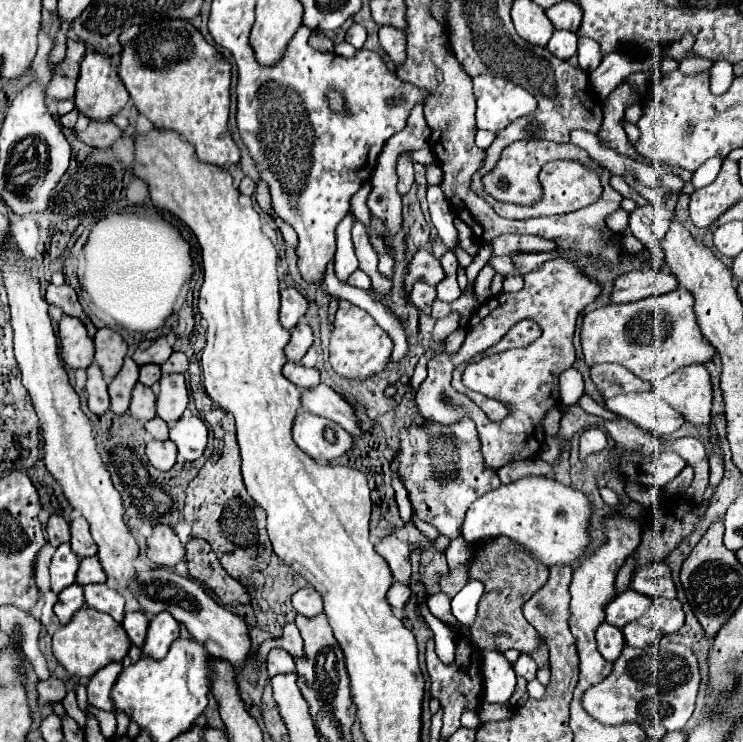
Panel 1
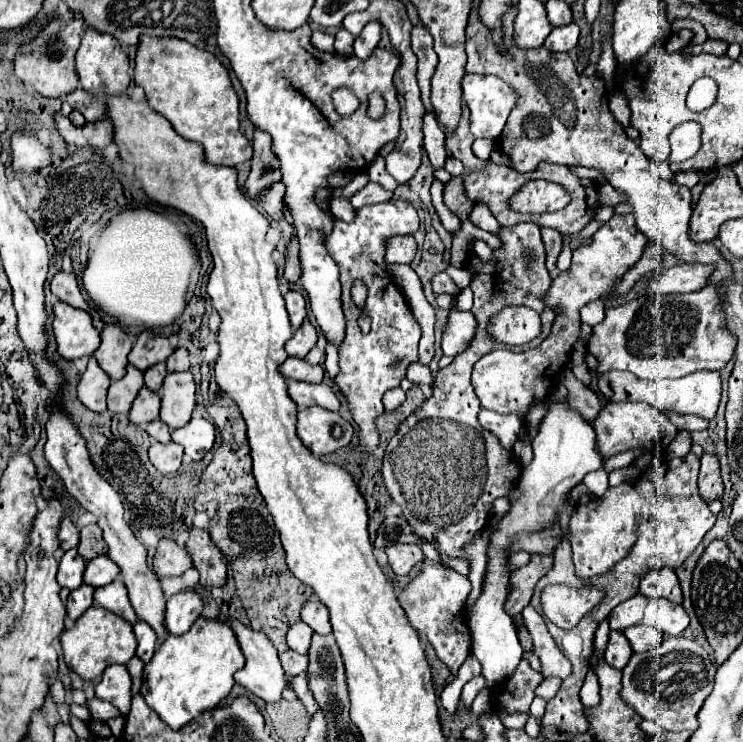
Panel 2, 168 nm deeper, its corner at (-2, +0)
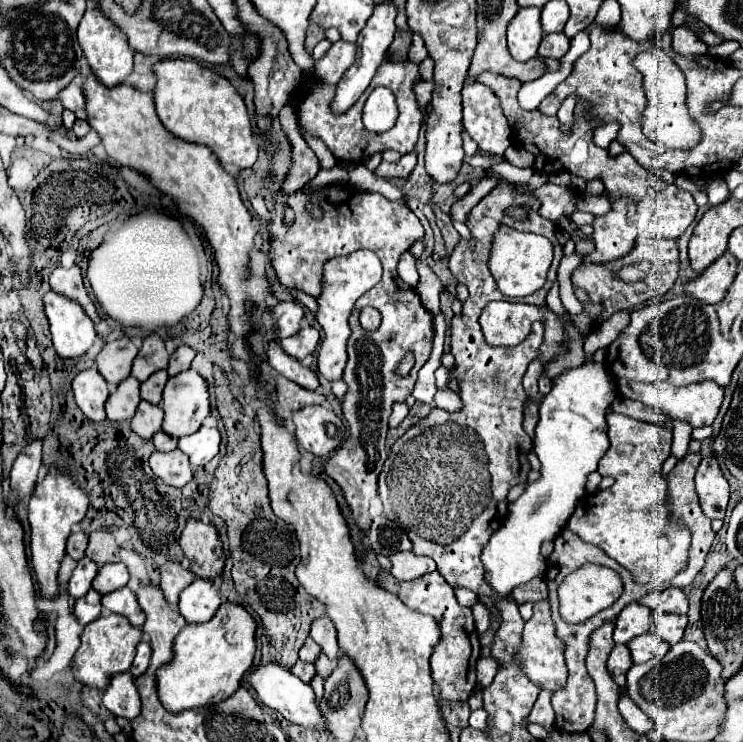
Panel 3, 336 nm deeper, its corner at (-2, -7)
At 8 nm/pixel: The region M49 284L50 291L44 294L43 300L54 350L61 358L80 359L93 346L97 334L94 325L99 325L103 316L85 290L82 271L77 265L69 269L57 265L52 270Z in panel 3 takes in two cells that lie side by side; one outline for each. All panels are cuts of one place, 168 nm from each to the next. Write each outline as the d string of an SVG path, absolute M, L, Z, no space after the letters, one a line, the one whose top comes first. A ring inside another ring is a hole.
M61 264L57 265L52 270L49 284L50 290L56 292L56 294L61 294L65 298L77 302L83 308L85 314L91 318L94 325L100 324L103 316L98 312L87 290L85 290L82 271L77 265L69 269L62 267Z
M53 290L46 292L43 300L56 354L64 359L84 357L96 340L91 318L77 302Z

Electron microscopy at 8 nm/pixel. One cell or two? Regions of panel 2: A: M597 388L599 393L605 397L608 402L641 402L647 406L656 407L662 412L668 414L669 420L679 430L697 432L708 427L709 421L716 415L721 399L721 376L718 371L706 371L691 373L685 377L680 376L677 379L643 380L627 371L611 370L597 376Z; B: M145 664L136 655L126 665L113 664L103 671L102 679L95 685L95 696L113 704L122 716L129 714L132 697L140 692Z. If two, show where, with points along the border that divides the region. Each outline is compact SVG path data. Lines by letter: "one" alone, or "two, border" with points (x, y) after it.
A: two, border (667, 413), (672, 411), (680, 414), (696, 414), (708, 421)
B: two, border (126, 665), (126, 670), (131, 680), (130, 693), (132, 696)

